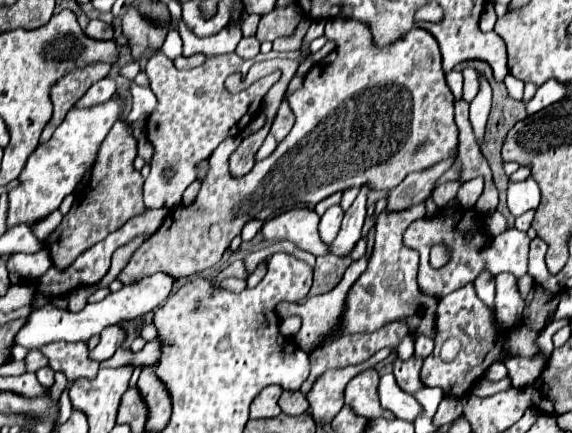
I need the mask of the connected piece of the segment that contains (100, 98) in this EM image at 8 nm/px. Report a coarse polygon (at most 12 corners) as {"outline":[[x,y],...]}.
{"outline":[[103,79],[87,89],[75,107],[93,107],[115,95],[115,81]]}

